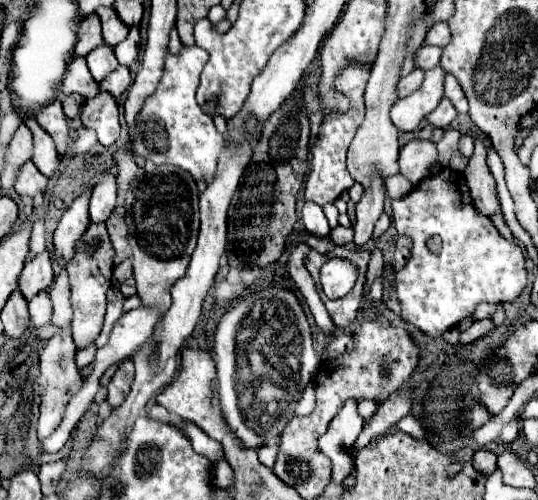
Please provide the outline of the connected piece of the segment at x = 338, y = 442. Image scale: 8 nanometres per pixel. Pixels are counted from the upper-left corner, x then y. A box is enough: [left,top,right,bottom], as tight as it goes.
[318,400,364,484]

